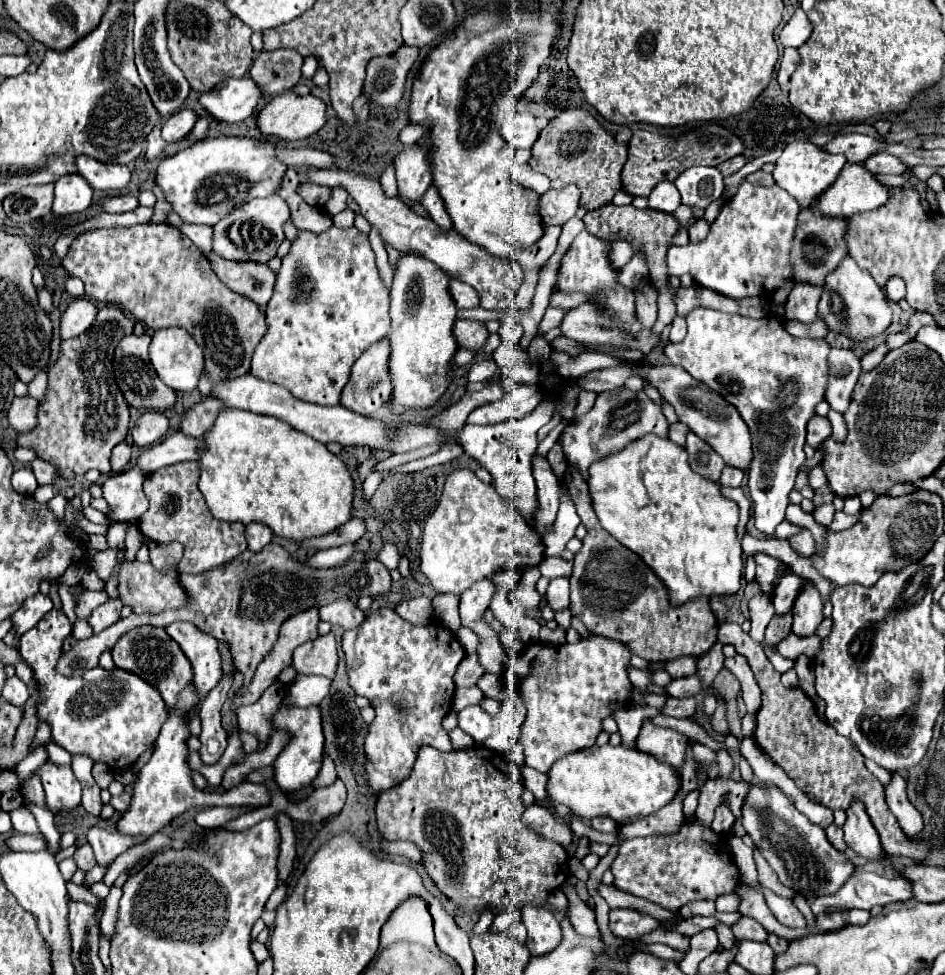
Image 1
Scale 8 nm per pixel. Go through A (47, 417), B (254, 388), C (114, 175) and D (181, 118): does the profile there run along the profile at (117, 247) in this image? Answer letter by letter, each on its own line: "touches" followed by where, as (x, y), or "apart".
A: touches (124, 310)
B: touches (227, 379)
C: apart
D: apart

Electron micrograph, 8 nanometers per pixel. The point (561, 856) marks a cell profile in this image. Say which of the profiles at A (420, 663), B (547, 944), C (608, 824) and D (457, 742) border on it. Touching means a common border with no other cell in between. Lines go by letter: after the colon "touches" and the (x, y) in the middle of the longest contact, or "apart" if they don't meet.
A: touches (413, 765)
B: touches (535, 906)
C: apart
D: touches (464, 748)

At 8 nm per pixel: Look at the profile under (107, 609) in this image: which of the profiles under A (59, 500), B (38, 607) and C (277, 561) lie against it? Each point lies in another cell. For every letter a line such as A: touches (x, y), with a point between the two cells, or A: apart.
A: apart
B: apart
C: touches (107, 627)

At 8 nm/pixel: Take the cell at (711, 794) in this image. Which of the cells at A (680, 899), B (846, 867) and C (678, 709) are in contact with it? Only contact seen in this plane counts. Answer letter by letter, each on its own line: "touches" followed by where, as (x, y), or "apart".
A: touches (701, 823)
B: touches (743, 801)
C: apart

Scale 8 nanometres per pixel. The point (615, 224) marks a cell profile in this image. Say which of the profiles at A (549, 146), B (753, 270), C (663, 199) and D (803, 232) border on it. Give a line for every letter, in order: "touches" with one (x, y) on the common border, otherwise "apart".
A: touches (599, 207)
B: touches (665, 256)
C: touches (660, 211)
D: apart

